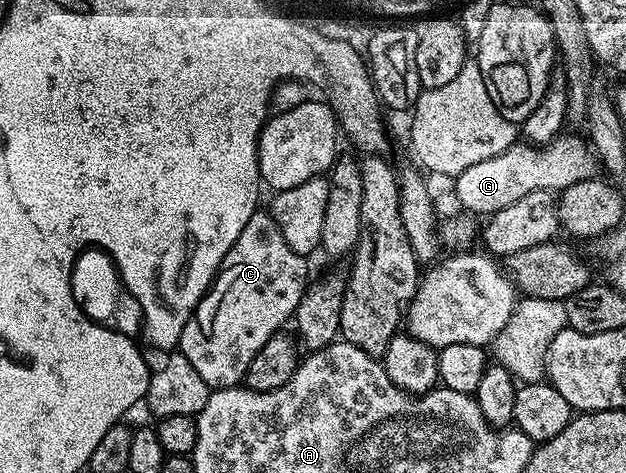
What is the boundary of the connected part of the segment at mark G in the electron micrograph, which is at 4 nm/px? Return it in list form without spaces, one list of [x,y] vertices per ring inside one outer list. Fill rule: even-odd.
[[[561,135],[553,138],[548,145],[539,147],[531,143],[517,143],[505,153],[494,155],[494,159],[482,159],[482,163],[474,163],[474,167],[466,167],[466,171],[454,177],[457,203],[469,214],[491,215],[543,189],[561,191],[580,180],[595,178],[598,158],[589,142],[581,137]]]

